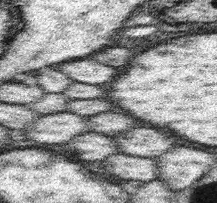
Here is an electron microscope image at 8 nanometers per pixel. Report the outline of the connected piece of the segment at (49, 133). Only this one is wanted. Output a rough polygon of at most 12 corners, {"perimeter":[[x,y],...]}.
{"perimeter":[[61,111],[39,115],[19,136],[63,144],[90,131],[87,118]]}

